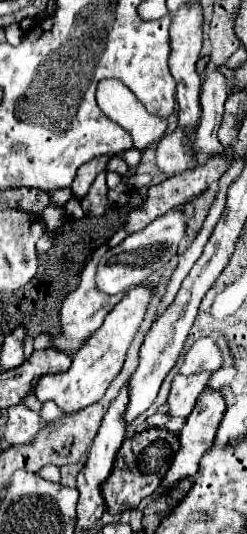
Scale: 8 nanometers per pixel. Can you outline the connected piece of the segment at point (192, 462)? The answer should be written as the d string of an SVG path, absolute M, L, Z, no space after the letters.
M210 389L210 391L206 391L206 393L200 395L200 399L198 399L194 411L188 415L186 425L182 427L182 431L180 431L180 435L178 435L178 439L180 439L180 451L176 453L176 457L174 457L174 461L172 461L172 465L170 465L170 471L166 473L160 491L166 491L168 487L172 487L174 483L178 483L180 479L184 479L184 477L188 477L188 475L194 475L194 473L198 471L198 461L200 461L200 457L210 449L210 445L214 443L216 431L218 431L220 421L222 421L222 417L224 417L224 411L226 411L226 401L222 399L222 391Z

